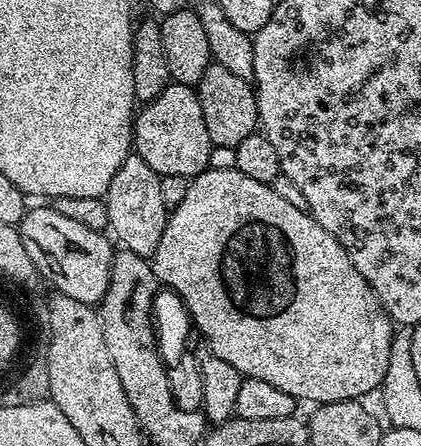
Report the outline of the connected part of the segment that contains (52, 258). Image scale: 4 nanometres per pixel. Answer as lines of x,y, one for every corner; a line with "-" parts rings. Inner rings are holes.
44,206
44,208
29,207
25,211
24,217
21,218
18,227
22,238
22,246
26,246
26,254
30,254
37,273
41,277
45,276
56,287
53,289
59,295
69,296
83,304
99,305
108,289
110,274
112,273
112,257
114,255
113,241
104,232
86,230
86,226
66,218
66,214
58,214
58,210
54,210
51,206

